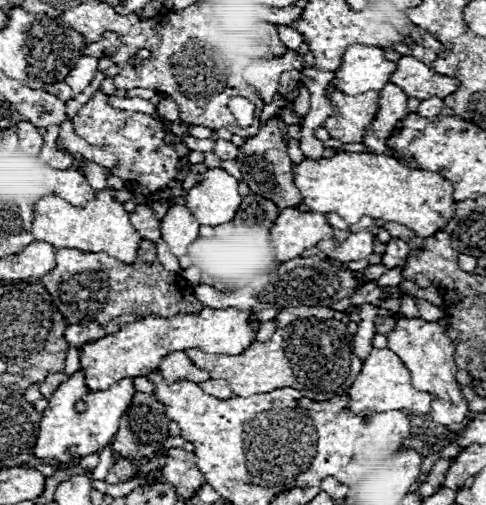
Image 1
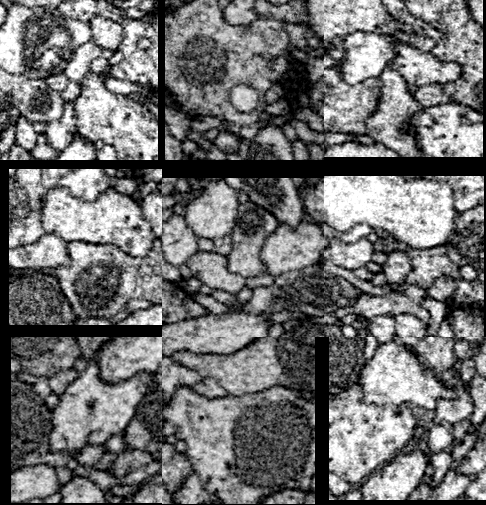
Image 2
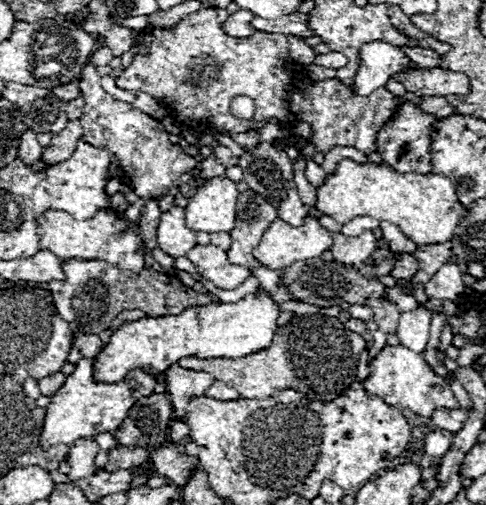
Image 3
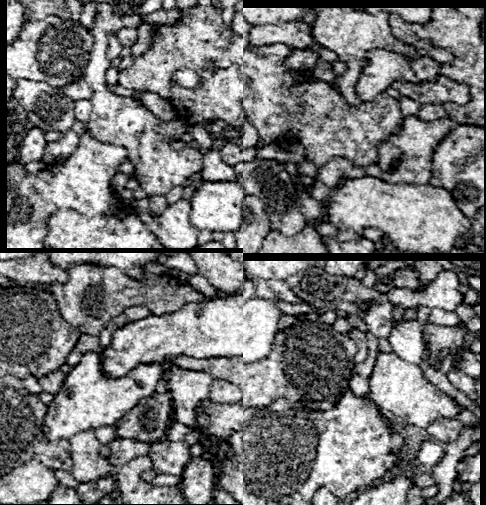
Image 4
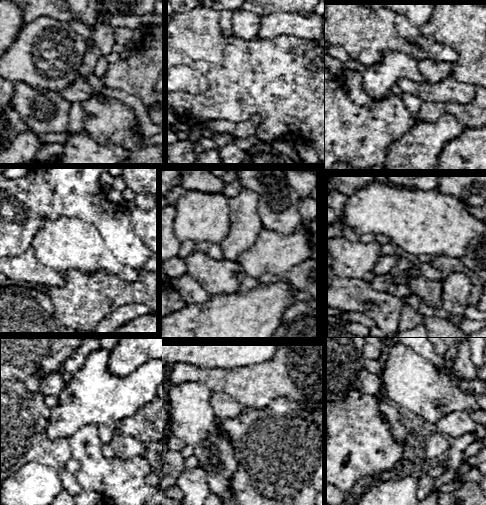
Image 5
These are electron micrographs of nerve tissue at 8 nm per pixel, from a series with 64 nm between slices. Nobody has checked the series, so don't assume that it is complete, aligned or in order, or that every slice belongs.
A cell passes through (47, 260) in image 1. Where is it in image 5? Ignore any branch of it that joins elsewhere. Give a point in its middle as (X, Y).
(26, 268)

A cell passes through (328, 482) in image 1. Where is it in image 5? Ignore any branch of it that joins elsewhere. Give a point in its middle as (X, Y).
(335, 497)

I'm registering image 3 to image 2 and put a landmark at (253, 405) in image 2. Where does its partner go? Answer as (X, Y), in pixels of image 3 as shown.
(262, 407)

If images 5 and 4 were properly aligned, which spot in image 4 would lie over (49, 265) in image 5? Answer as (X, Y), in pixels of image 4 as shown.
(56, 268)

